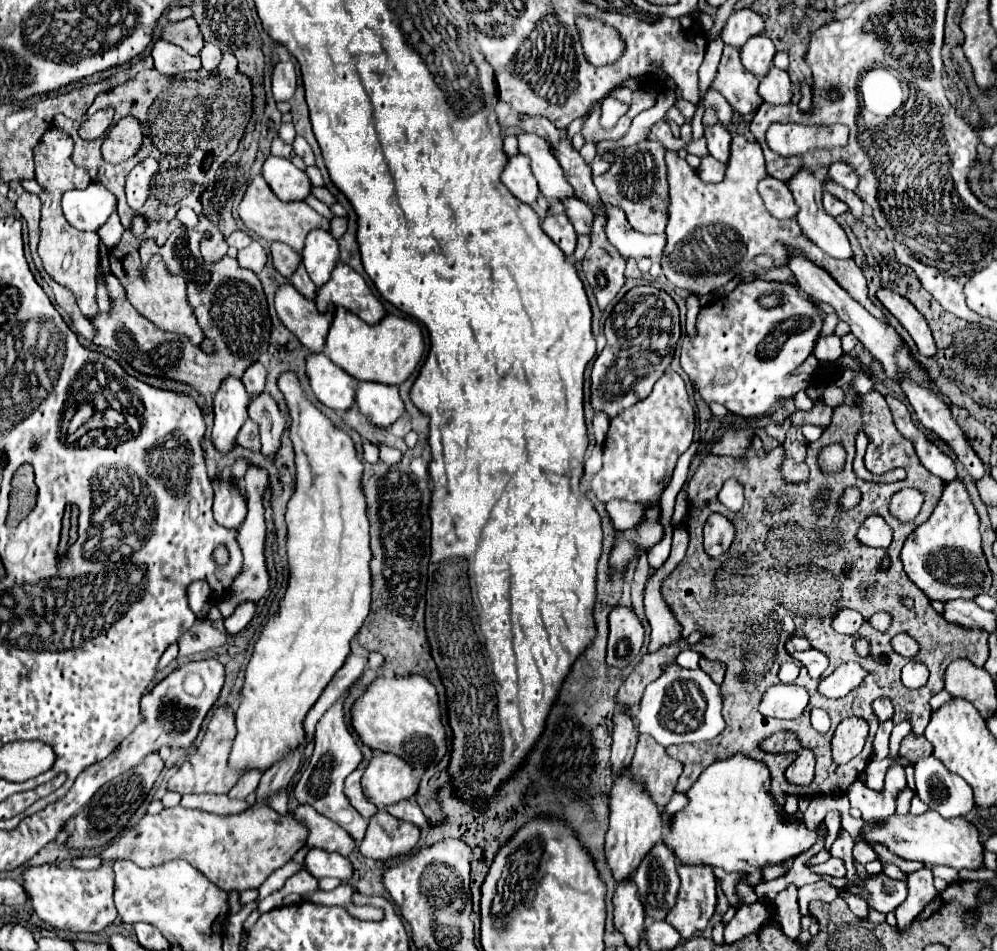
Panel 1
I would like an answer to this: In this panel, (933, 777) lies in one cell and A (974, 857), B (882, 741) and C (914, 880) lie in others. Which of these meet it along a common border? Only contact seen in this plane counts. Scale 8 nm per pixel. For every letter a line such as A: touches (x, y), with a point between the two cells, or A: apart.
A: touches (945, 817)
B: apart
C: apart

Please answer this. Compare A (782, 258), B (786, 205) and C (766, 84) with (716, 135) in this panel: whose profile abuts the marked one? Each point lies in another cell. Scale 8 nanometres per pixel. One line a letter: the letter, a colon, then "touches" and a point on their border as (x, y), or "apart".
A: touches (729, 148)
B: apart
C: apart

